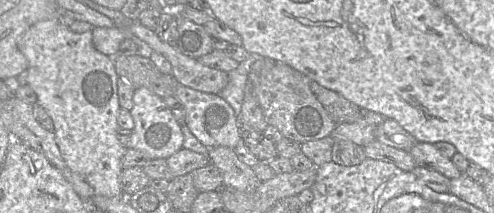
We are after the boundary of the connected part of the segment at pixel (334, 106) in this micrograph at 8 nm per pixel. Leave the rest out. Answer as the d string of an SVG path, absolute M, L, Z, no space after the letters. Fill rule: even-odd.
M311 81L311 90L323 105L333 121L338 123L357 121L364 110L346 99L340 93L328 89L316 81Z

